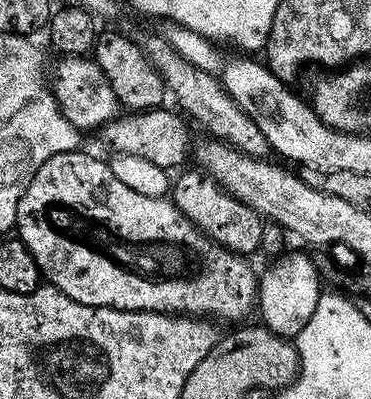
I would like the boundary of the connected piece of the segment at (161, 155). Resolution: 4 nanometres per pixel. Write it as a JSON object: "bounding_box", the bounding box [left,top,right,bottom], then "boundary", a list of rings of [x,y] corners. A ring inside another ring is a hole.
{"bounding_box":[100,106,192,170],"boundary":[[[163,106],[154,108],[151,112],[136,112],[126,114],[126,117],[125,115],[115,117],[102,125],[100,129],[102,140],[111,148],[111,153],[135,155],[167,170],[178,167],[181,169],[183,167],[181,164],[188,160],[192,152],[191,125],[177,111],[169,112],[168,109],[169,107]]]}

